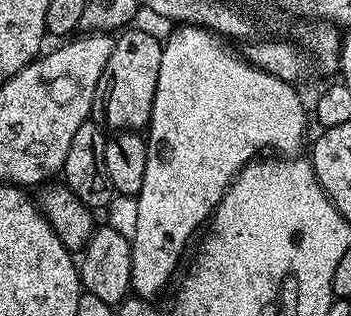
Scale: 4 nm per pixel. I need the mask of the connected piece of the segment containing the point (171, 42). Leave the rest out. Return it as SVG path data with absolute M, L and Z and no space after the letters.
M180 25L172 30L175 31L163 42L153 112L145 130L145 184L134 199L135 234L130 235L133 256L131 289L138 297L148 300L166 288L167 281L179 266L179 257L187 241L203 221L204 225L214 215L219 201L244 166L256 161L264 152L274 152L279 156L298 155L307 134L307 118L309 122L309 110L303 107L295 91L298 89L292 83L277 80L277 76L257 68L236 51L235 55L226 50L228 39L206 30L204 26Z

